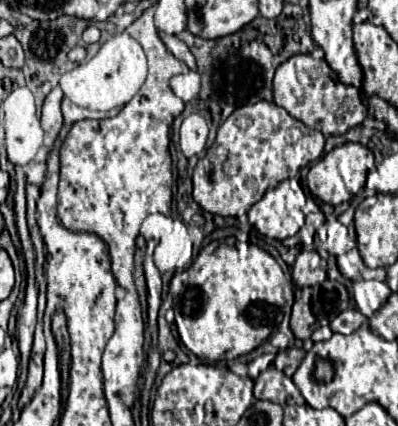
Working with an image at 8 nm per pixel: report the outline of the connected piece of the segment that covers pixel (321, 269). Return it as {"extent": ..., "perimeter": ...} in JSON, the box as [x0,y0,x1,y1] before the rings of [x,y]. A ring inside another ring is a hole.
{"extent":[293,250,327,286],"perimeter":[[[303,250],[293,264],[293,282],[303,286],[320,285],[327,278],[327,262],[315,250]]]}

